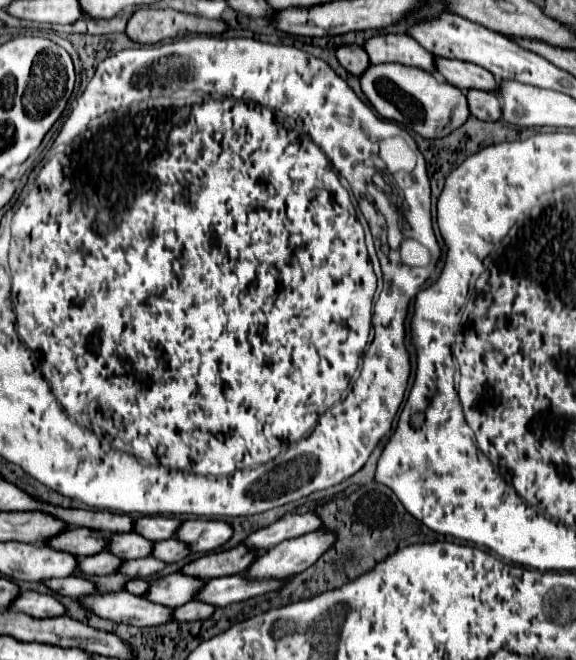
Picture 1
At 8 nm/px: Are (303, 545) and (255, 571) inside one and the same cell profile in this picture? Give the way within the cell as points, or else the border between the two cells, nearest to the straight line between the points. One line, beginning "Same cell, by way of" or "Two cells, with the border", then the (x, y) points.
Same cell, by way of (274, 566)

